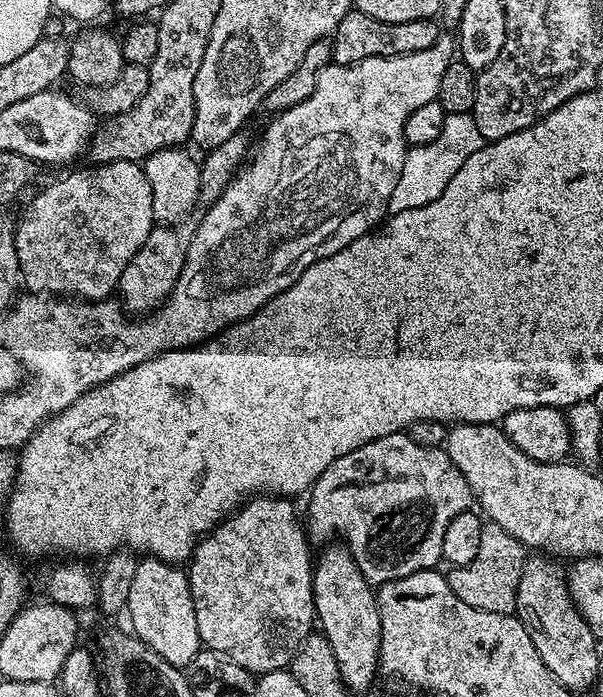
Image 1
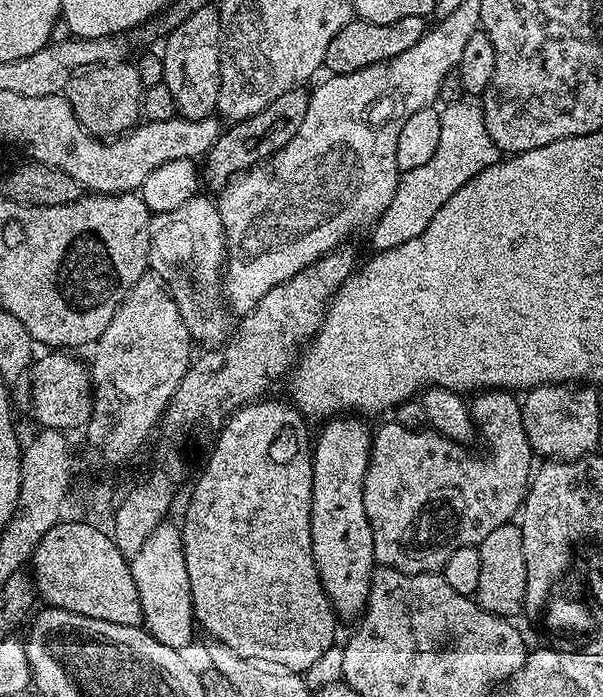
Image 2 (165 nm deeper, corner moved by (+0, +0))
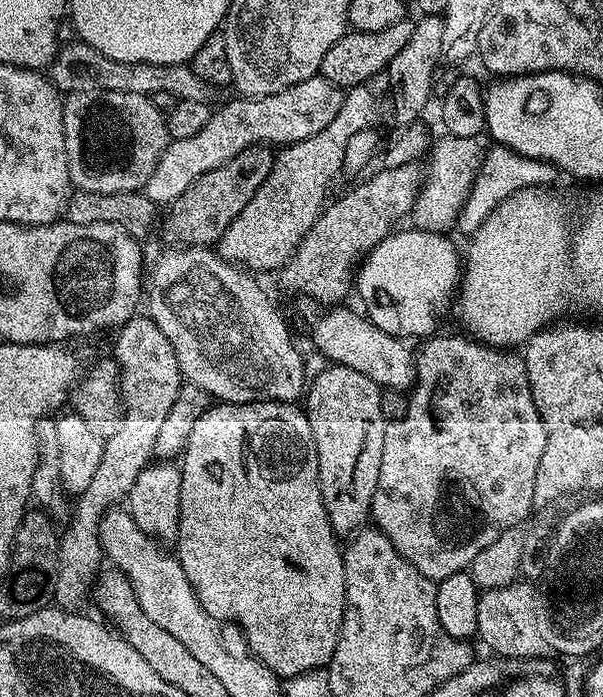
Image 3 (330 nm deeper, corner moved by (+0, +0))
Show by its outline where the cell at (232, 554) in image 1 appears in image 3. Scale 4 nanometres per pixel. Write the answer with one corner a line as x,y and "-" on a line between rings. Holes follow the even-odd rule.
256,400
252,404
226,404
223,402
213,403
202,414
202,418
198,418
194,422
194,430
190,430
190,438
188,445
184,447
182,453
182,461
179,465
180,477
182,478
182,490
180,491
180,529
174,541
174,555
179,560
182,570
186,570
186,578
190,578
190,586
194,590
194,594
198,598
198,602
206,610
206,614
210,614
219,620
231,620
233,624
240,627
246,641
247,651
253,656
257,656
269,670
275,672
281,678
291,678
301,676
303,672
314,672
323,669
332,660
332,655
336,649
336,643
340,637
340,627
342,626
342,618
344,617
344,603
346,602
346,574
344,573
344,553
342,551
341,541
336,535
336,531
330,526
330,518
326,514
326,506
322,502
322,490
320,489
320,479
318,478
318,450
314,446
314,434
310,430
310,422
307,415
303,411
296,409
297,405
292,402
283,400

